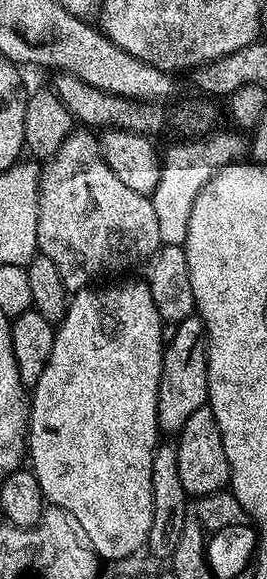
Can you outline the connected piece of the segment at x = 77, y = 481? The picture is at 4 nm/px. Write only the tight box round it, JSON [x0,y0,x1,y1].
[27,280,165,563]

